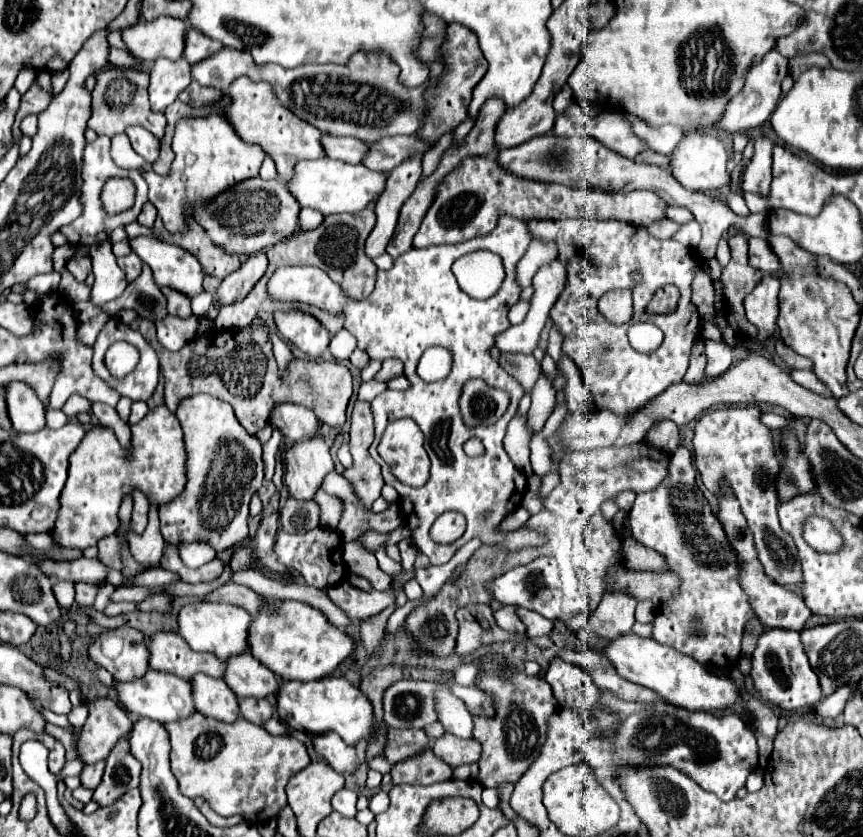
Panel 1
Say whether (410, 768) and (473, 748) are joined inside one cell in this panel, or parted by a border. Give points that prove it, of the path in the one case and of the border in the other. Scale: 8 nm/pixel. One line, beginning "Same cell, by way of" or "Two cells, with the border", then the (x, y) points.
Two cells, with the border (431, 745), (433, 748), (433, 753), (439, 759), (445, 761), (447, 765), (450, 765), (452, 768), (454, 768)

